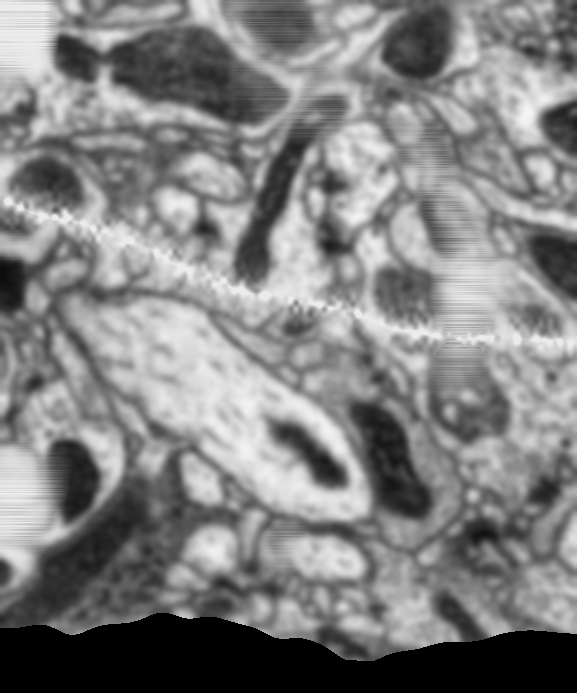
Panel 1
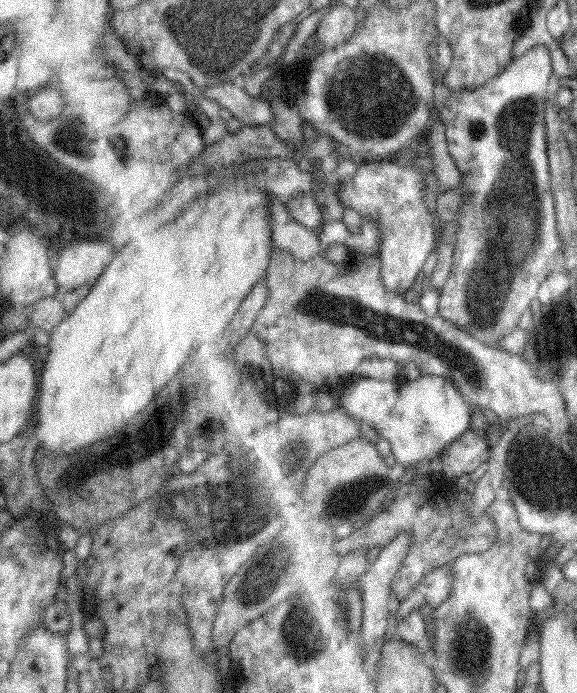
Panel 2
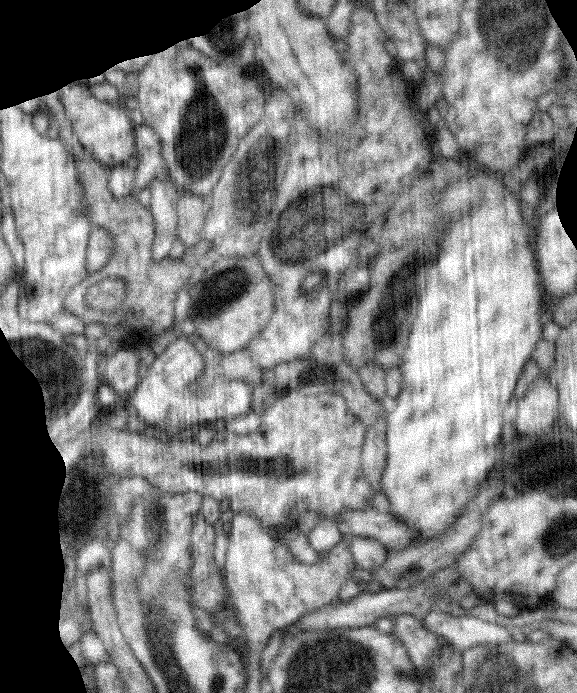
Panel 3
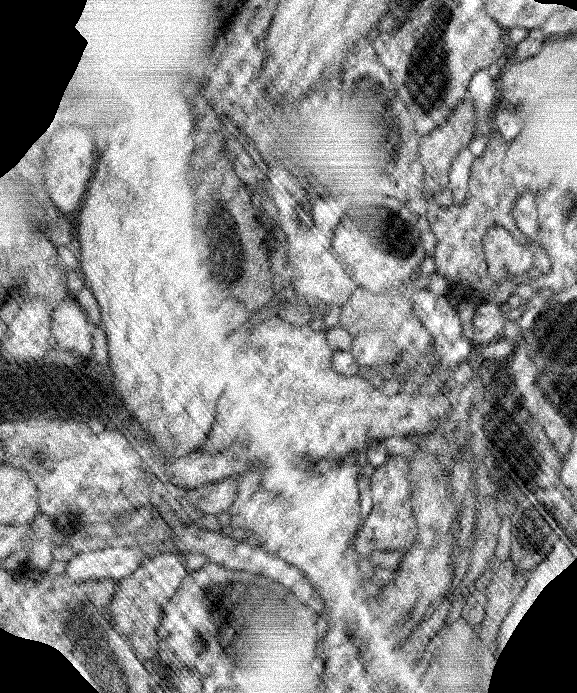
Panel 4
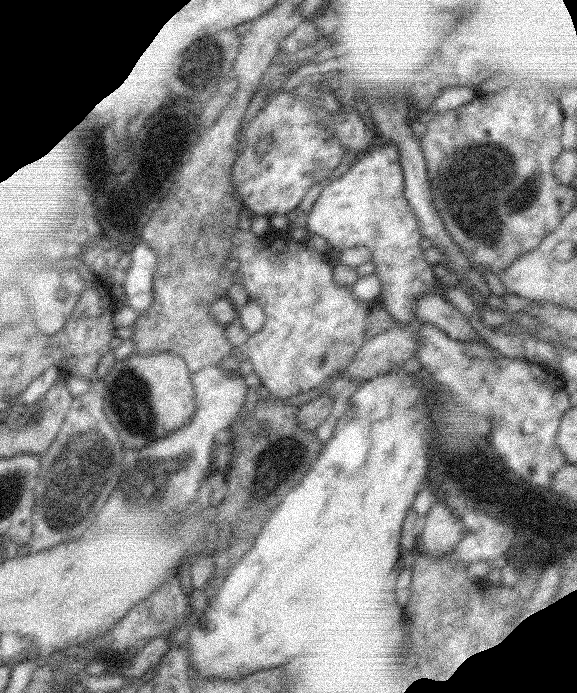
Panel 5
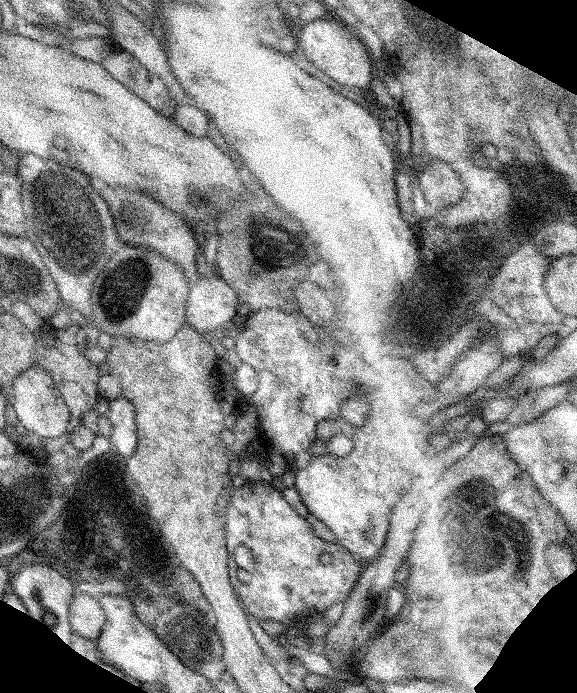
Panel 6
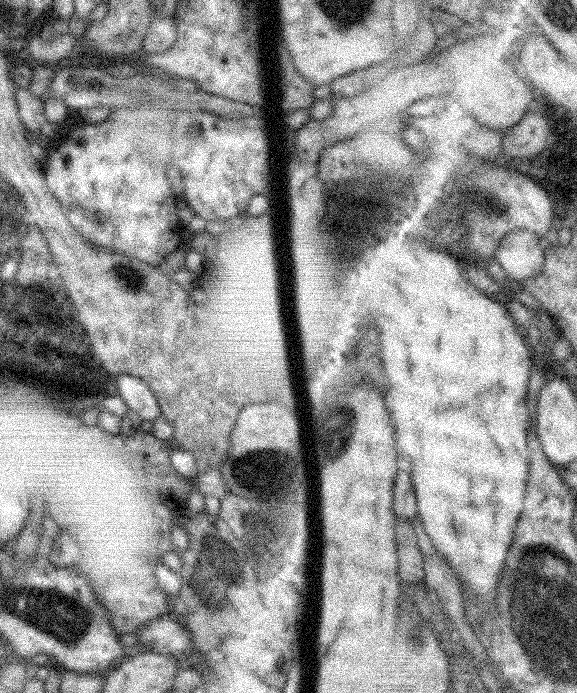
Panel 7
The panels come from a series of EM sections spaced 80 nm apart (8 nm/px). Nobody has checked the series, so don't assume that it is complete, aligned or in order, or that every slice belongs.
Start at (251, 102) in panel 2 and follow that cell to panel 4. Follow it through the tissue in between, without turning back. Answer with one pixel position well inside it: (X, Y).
(111, 563)

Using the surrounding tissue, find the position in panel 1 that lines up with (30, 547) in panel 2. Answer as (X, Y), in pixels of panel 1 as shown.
(481, 547)

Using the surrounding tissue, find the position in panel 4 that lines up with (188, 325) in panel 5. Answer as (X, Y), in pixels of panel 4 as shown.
(383, 320)

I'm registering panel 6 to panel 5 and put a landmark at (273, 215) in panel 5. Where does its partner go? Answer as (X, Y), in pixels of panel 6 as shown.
(257, 486)

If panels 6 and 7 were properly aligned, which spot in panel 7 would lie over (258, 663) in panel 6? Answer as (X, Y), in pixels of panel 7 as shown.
(16, 151)

